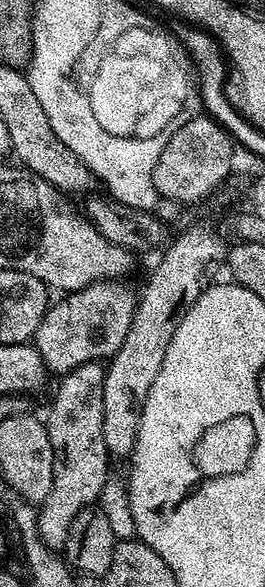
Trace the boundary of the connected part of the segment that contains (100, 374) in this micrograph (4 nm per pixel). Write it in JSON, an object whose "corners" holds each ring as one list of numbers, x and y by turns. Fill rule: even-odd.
{"corners":[[100,362,79,365,79,369,60,376,49,419,45,423,53,450,51,493,36,508,41,539,52,551,60,552,67,541,71,521,85,507,100,500,103,485,111,477,111,456,103,441,103,381,105,367]]}

